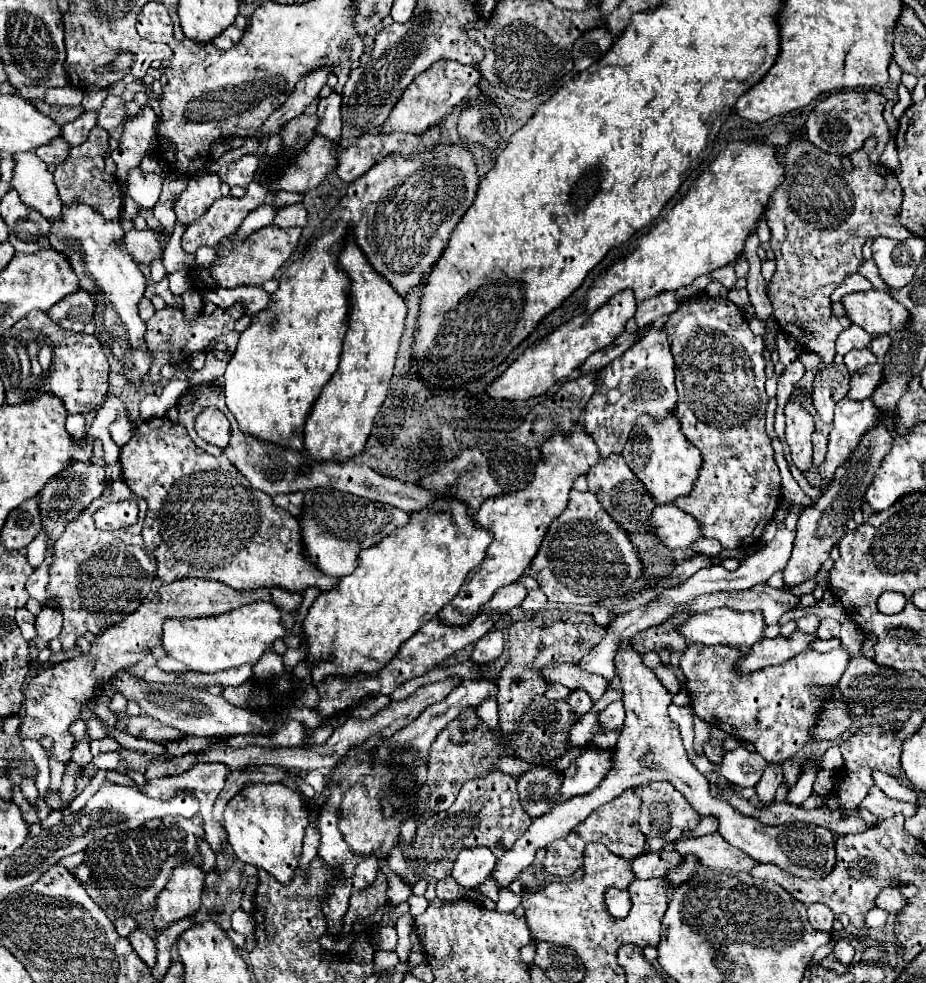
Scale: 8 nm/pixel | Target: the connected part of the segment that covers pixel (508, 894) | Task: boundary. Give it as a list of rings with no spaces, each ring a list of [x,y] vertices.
[[[540,884],[535,887],[528,888],[523,890],[521,894],[515,894],[515,892],[511,892],[511,888],[509,888],[509,886],[507,886],[507,888],[503,888],[503,890],[499,890],[497,910],[501,910],[501,912],[513,912],[513,910],[515,910],[515,908],[521,904],[521,900],[523,900],[524,897],[530,896],[544,886],[546,886],[546,884]]]

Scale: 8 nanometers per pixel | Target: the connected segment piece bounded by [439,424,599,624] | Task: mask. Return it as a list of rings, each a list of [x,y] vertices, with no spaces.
[[[577,424],[571,434],[555,434],[547,444],[543,444],[535,478],[523,492],[515,492],[513,496],[495,496],[483,502],[483,508],[479,508],[475,520],[493,532],[493,542],[489,544],[483,562],[467,574],[457,596],[439,612],[443,622],[467,624],[501,586],[507,586],[525,574],[529,560],[539,550],[543,532],[547,532],[551,520],[567,506],[569,490],[573,488],[575,478],[585,474],[597,460],[599,452],[595,442],[583,432],[583,426]]]

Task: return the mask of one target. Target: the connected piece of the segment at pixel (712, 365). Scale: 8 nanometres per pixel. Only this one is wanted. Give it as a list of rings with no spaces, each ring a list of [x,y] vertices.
[[[707,294],[695,296],[679,304],[679,308],[669,314],[663,330],[667,332],[671,354],[675,360],[677,374],[677,392],[679,402],[675,408],[677,418],[681,420],[685,436],[697,444],[703,456],[699,476],[689,494],[675,498],[683,512],[695,516],[703,526],[705,538],[717,538],[723,548],[739,548],[755,544],[765,524],[771,520],[779,496],[781,496],[781,478],[775,462],[775,452],[771,440],[765,432],[765,360],[763,360],[763,340],[749,330],[747,318],[739,306],[727,298],[709,298]]]

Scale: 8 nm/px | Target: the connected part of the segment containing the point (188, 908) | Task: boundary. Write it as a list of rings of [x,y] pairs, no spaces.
[[[191,858],[179,864],[159,894],[153,924],[155,928],[167,928],[173,920],[193,916],[199,910],[201,892],[205,888],[205,872]]]

